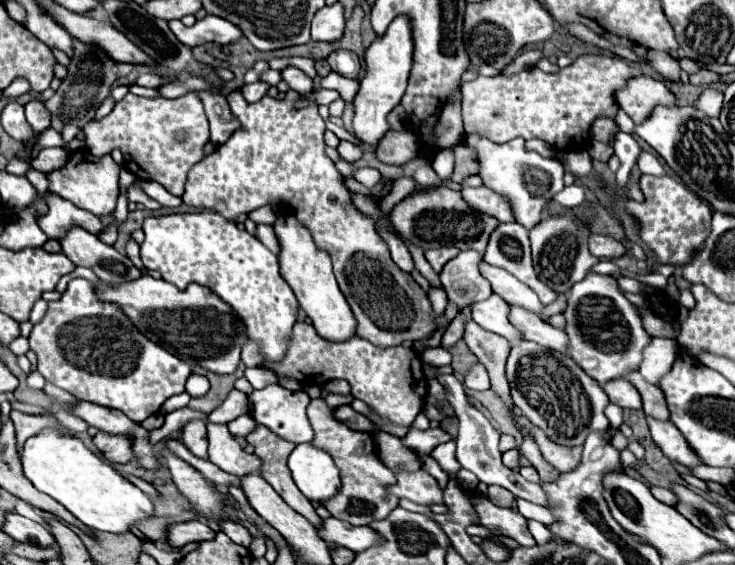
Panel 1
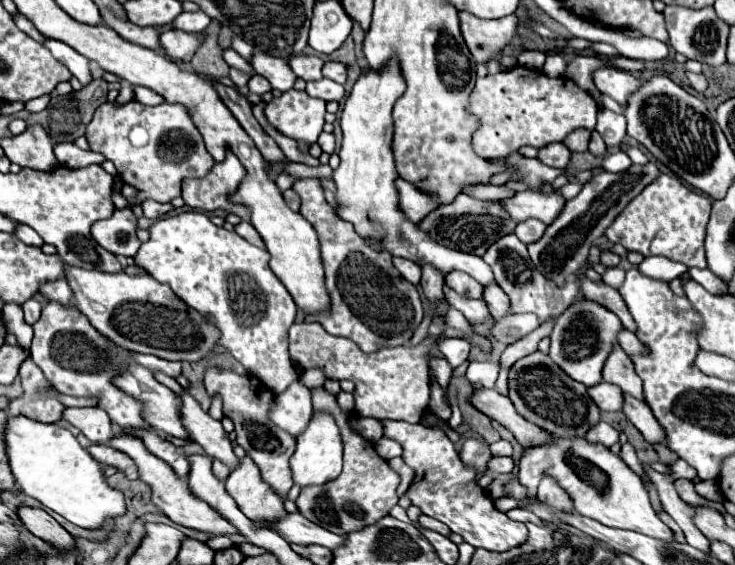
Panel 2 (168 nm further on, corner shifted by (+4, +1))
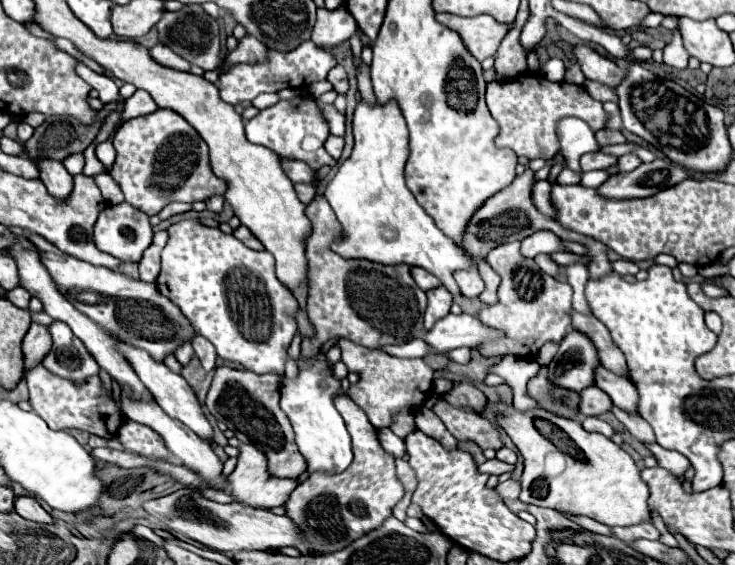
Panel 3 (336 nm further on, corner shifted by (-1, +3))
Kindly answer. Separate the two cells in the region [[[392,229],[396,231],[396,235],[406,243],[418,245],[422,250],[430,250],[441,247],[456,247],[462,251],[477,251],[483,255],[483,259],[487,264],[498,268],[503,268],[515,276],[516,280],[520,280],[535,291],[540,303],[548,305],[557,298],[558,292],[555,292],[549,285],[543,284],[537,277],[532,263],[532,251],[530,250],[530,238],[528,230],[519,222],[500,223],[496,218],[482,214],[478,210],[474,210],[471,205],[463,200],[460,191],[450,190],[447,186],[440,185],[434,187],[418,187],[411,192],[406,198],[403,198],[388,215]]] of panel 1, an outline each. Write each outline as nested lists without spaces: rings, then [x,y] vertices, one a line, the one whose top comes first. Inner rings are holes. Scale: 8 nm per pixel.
[[[440,185],[434,187],[418,187],[411,192],[406,198],[403,198],[388,215],[392,229],[396,235],[406,243],[418,245],[422,250],[430,250],[441,247],[456,247],[462,251],[477,251],[484,254],[490,234],[498,228],[500,224],[496,218],[482,214],[474,210],[471,205],[463,200],[460,191],[450,190],[447,186]]]
[[[519,222],[500,223],[491,232],[483,259],[491,266],[503,268],[535,291],[543,305],[557,298],[558,292],[543,284],[535,273],[528,230]]]

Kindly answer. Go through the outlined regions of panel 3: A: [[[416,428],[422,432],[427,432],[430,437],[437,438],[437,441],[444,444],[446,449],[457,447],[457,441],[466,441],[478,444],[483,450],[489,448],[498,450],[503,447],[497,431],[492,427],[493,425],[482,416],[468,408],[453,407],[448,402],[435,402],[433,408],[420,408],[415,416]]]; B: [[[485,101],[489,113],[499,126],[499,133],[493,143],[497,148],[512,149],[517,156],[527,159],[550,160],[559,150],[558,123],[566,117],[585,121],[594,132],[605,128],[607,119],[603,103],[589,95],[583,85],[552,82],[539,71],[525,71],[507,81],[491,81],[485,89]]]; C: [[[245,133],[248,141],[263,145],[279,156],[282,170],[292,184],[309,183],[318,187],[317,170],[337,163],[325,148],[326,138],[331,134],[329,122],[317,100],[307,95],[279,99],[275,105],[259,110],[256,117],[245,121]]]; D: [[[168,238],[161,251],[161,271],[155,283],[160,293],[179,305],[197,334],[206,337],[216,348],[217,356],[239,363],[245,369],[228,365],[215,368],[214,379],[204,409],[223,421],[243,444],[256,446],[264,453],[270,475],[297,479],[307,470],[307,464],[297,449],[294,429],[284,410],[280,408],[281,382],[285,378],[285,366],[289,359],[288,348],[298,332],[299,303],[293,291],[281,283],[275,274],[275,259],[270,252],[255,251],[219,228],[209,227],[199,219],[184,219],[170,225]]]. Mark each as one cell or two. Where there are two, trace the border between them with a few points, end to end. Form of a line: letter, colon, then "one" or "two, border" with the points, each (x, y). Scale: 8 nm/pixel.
A: two, border (433, 408), (433, 412), (457, 440)
B: one
C: two, border (279, 158), (287, 157), (303, 160), (316, 170)
D: two, border (245, 369), (257, 373), (272, 373), (282, 378)

